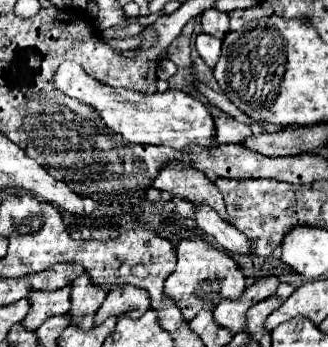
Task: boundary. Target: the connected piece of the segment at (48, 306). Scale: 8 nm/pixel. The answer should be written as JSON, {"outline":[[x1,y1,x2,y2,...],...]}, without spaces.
{"outline":[[71,287,57,291,31,291,27,301,31,305,27,317,23,319,23,327,27,331,35,331,41,323,53,315,63,315,69,311,69,293]]}

